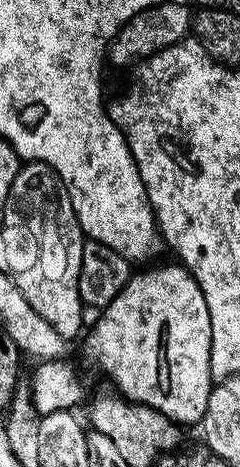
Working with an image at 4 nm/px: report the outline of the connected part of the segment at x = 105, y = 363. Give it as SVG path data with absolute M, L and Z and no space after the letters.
M179 263L148 268L145 272L129 275L126 286L102 309L98 322L87 329L88 356L100 363L100 368L113 380L115 391L125 400L150 406L181 426L199 425L206 414L214 387L210 370L212 327L206 298L195 276Z

